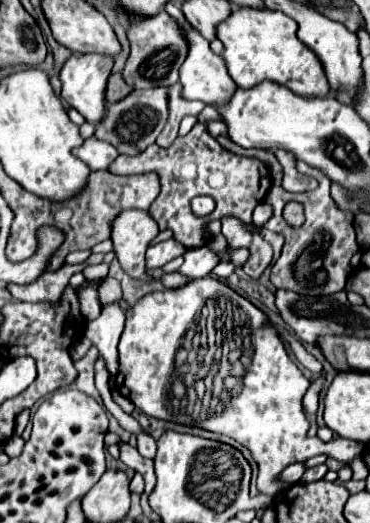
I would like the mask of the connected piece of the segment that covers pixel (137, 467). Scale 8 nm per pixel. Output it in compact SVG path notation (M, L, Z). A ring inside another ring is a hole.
M119 442L119 458L123 464L127 464L129 468L133 468L135 472L141 472L143 478L145 478L145 492L143 492L143 504L145 504L145 498L153 492L155 488L155 472L153 472L153 460L149 458L143 458L137 448L133 448L131 444L127 442Z

